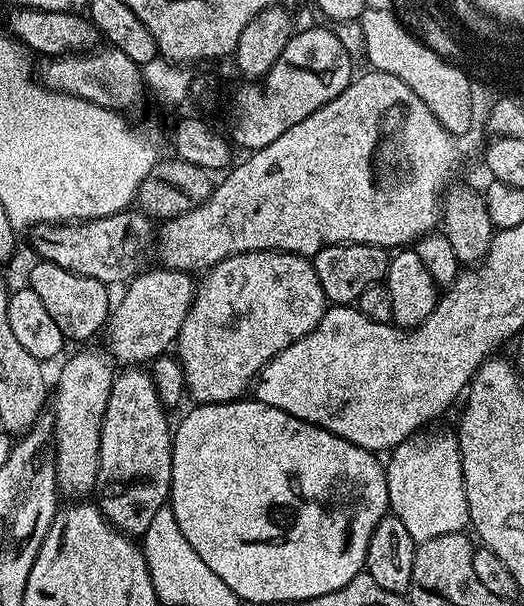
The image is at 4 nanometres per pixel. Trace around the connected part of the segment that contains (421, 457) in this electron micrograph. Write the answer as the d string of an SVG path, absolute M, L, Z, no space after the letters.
M425 430L423 433L417 433L406 441L402 441L397 447L392 448L386 459L388 505L391 514L397 515L402 521L402 525L406 525L412 543L416 545L430 541L434 537L449 535L455 531L463 532L469 526L460 440L453 432L451 435L448 431L432 430Z

